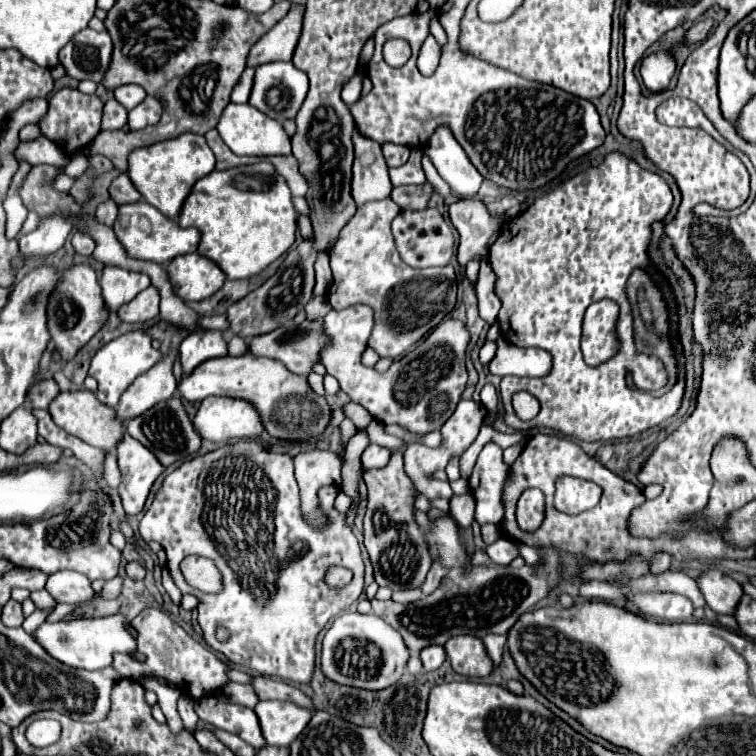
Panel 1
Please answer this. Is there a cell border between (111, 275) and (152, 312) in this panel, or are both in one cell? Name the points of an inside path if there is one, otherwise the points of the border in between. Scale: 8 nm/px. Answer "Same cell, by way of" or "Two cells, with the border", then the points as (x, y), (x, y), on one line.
Two cells, with the border (117, 313), (123, 305), (131, 302), (138, 294), (141, 294), (151, 285)

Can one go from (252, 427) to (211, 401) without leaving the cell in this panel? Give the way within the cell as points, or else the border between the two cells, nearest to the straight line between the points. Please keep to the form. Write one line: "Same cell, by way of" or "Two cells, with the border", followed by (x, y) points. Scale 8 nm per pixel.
Same cell, by way of (231, 416)

